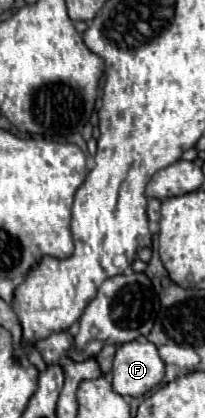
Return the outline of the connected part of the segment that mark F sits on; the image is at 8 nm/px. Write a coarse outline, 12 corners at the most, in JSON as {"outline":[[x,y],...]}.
{"outline":[[152,342],[118,348],[112,388],[144,396],[164,378]]}

